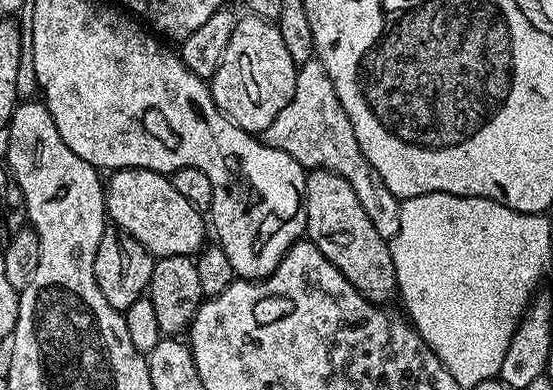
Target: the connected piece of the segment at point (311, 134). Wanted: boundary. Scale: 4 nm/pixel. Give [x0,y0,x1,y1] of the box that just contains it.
[262,59,401,241]

